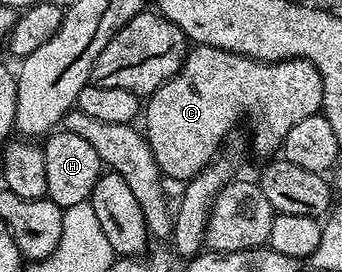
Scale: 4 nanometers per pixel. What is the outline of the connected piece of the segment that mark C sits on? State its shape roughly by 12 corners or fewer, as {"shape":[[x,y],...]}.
{"shape":[[195,45],[145,101],[164,178],[186,183],[251,116],[262,159],[323,107],[301,59]]}

